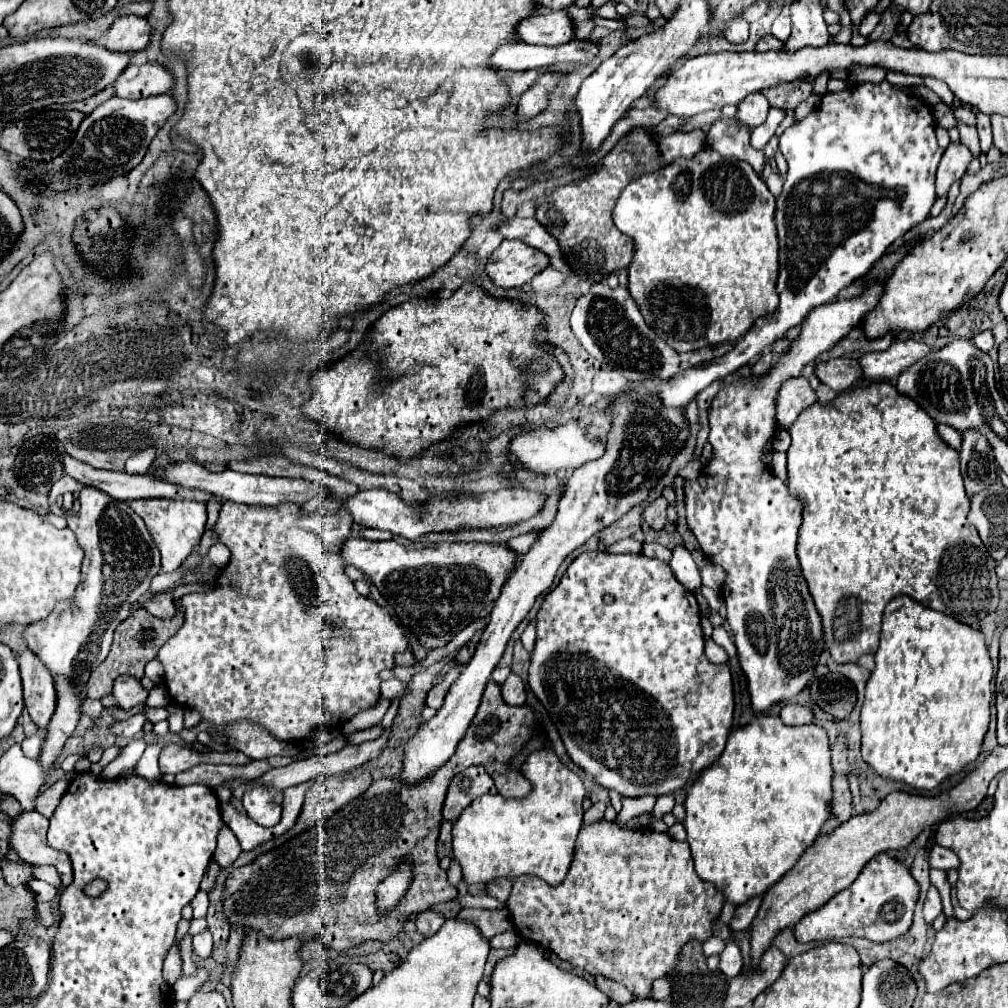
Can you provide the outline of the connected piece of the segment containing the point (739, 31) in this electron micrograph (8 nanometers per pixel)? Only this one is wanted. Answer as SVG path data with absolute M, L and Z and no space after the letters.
M734 17L730 19L726 31L724 31L724 37L730 41L730 43L744 43L748 39L748 21L744 17Z

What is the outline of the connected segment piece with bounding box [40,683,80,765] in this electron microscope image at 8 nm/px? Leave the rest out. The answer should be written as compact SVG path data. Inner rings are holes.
M56 683L58 691L58 711L54 711L54 719L50 721L46 741L42 745L40 763L50 765L56 761L58 753L62 751L66 739L72 735L72 731L78 725L80 719L80 699L66 687L66 683Z

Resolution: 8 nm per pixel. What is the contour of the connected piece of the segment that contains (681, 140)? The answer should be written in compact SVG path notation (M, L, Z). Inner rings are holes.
M694 129L690 133L678 131L674 135L668 137L660 137L660 151L662 151L662 159L664 163L672 163L676 159L694 159L694 155L698 155L700 151L708 149L706 143L706 131L702 129Z

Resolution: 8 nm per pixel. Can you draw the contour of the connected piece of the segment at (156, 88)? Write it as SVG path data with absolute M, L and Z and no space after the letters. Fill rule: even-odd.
M128 65L114 81L114 91L122 99L142 99L168 93L172 83L172 75L160 65Z

